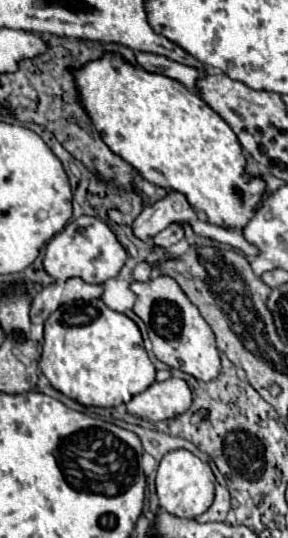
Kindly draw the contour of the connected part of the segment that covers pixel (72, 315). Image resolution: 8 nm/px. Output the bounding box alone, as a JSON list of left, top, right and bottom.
[40,298,154,408]

